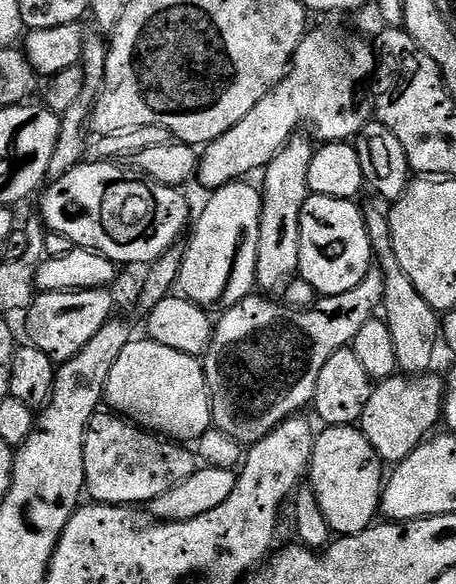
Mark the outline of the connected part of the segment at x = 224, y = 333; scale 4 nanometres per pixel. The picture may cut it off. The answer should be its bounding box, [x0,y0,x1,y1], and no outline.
[204,267,384,447]

